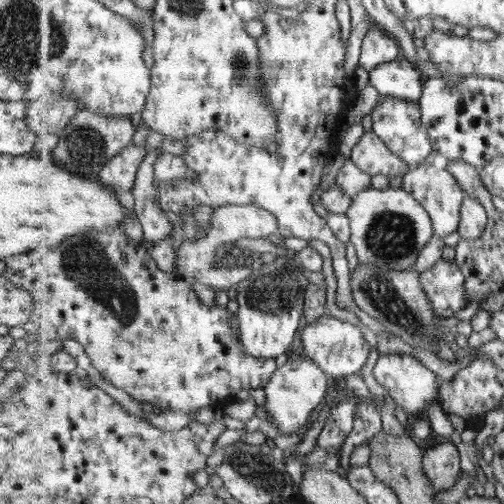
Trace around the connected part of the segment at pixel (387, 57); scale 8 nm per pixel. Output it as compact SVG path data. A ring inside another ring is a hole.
M373 27L369 34L365 36L360 64L365 70L371 72L379 65L393 62L403 57L402 54L402 48L397 40L390 37L388 33L381 28Z

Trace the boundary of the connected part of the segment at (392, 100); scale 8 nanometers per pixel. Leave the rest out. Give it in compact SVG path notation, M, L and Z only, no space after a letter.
M380 97L371 117L374 124L372 128L380 139L393 154L406 160L409 165L419 166L423 164L423 160L427 160L427 156L433 154L434 143L426 125L423 124L422 109L418 102L409 102L397 97Z

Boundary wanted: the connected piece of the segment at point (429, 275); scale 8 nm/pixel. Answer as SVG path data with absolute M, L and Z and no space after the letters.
M441 258L420 276L423 292L439 318L450 318L470 304L465 274L455 261L447 262Z

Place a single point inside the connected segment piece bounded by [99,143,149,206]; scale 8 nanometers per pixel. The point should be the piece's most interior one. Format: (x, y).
(119, 175)

